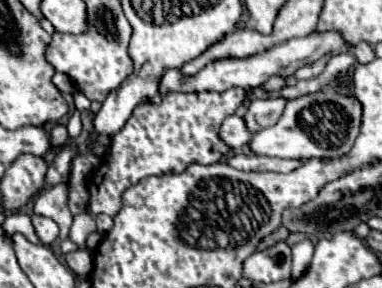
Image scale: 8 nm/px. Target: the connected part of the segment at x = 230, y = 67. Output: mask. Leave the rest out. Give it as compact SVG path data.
M327 31L327 33L311 33L307 37L295 37L283 43L277 43L275 47L269 47L261 53L255 53L251 57L227 57L227 59L217 59L207 63L199 73L187 77L181 73L181 69L165 69L163 75L159 77L159 93L167 95L167 93L199 93L199 91L227 91L231 87L241 87L241 89L255 89L259 85L263 85L269 77L273 75L293 75L299 67L311 65L315 63L319 57L331 53L345 53L351 47L341 39L339 33L335 31Z

